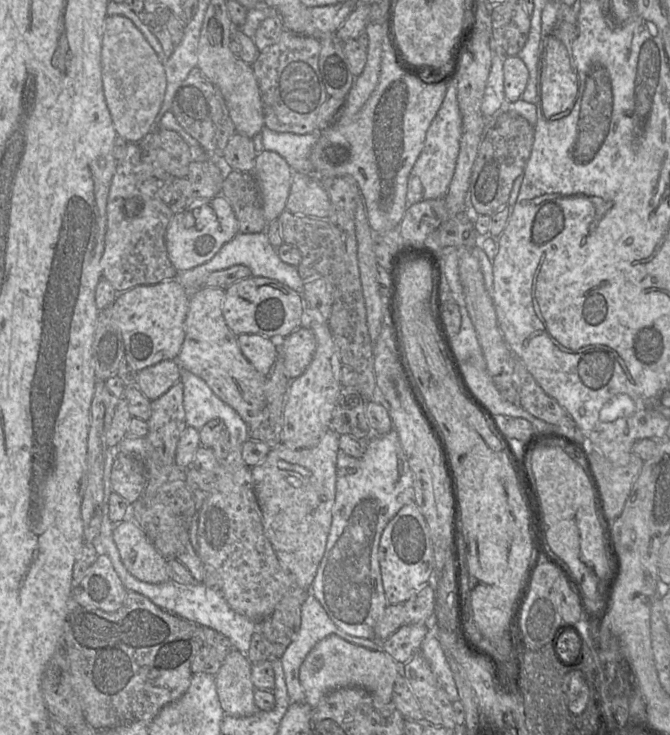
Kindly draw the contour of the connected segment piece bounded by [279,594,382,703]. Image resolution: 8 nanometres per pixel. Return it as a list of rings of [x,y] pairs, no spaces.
[[[308,594],[301,605],[301,624],[299,631],[279,659],[283,668],[287,694],[291,703],[306,703],[305,692],[299,680],[300,666],[318,642],[332,635],[336,635],[350,643],[354,643],[369,650],[382,650],[382,641],[351,636],[340,630],[331,621],[331,619],[328,617],[327,613],[325,612],[321,604],[315,599],[315,597],[311,594]]]

